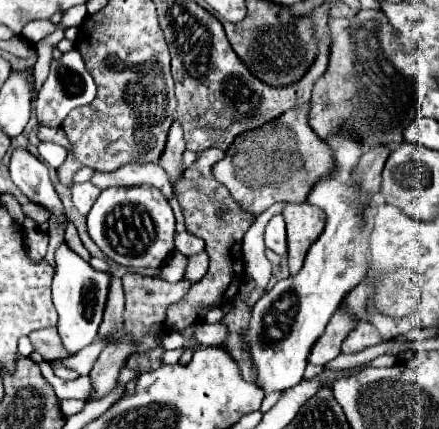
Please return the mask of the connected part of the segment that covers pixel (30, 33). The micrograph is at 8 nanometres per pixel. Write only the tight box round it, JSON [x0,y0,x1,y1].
[21,21,55,43]

